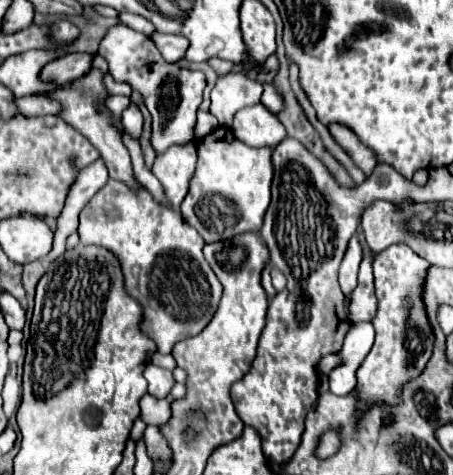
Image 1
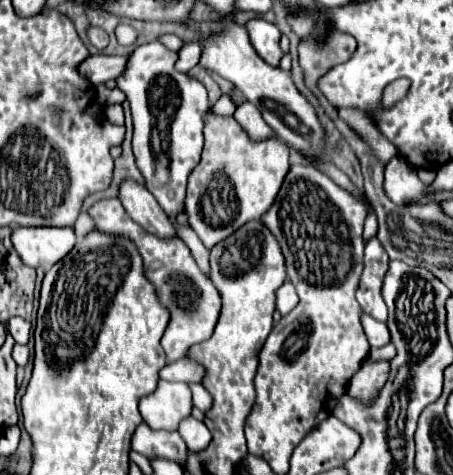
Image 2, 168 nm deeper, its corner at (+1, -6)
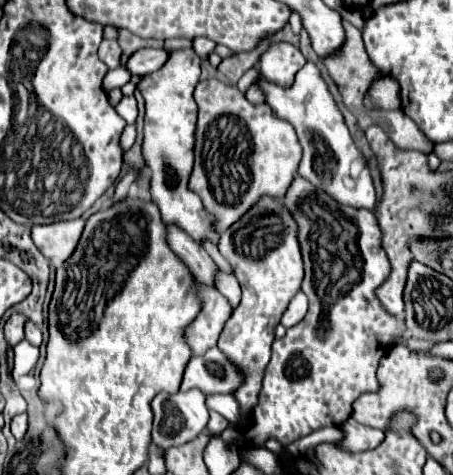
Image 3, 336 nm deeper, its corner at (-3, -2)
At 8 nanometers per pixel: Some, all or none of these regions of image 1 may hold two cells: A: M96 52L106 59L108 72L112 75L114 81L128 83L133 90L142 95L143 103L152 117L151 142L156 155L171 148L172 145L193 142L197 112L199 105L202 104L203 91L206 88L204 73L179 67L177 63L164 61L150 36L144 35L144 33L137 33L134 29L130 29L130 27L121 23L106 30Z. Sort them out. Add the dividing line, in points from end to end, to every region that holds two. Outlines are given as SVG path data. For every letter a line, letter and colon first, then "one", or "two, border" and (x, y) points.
A: one

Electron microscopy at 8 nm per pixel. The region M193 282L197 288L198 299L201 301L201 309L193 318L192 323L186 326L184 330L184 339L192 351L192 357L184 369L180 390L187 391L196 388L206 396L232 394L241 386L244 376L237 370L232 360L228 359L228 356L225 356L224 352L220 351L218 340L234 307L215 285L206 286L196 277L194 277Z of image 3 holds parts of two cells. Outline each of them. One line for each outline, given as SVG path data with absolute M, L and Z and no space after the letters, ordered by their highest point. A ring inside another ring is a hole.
M194 277L201 309L192 323L185 327L184 339L192 356L205 355L208 349L218 346L218 340L226 321L233 312L230 301L220 293L216 286L206 286Z
M218 346L205 355L192 356L187 363L180 386L181 391L196 388L206 396L232 394L241 386L244 376Z

